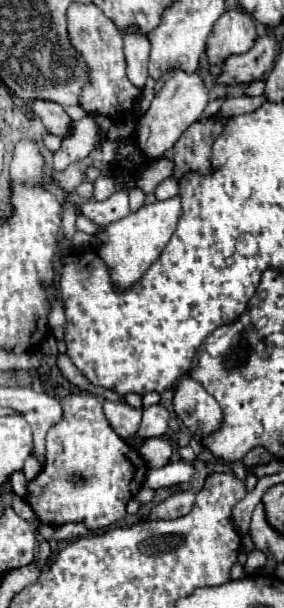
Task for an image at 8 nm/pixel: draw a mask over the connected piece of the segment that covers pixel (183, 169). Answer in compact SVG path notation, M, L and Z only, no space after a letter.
M208 119L208 121L192 123L184 131L182 139L164 155L170 161L174 161L172 177L180 179L188 171L196 171L200 175L210 173L210 147L214 139L220 135L224 123L226 119L220 119L220 121Z

